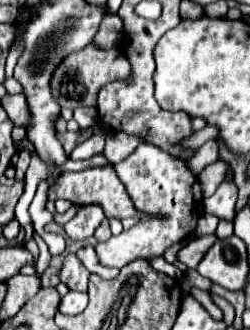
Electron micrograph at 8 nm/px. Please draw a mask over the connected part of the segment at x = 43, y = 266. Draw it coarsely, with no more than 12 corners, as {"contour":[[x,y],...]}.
{"contour":[[36,231],[33,238],[40,251],[36,269],[41,275],[50,263],[47,244]]}

